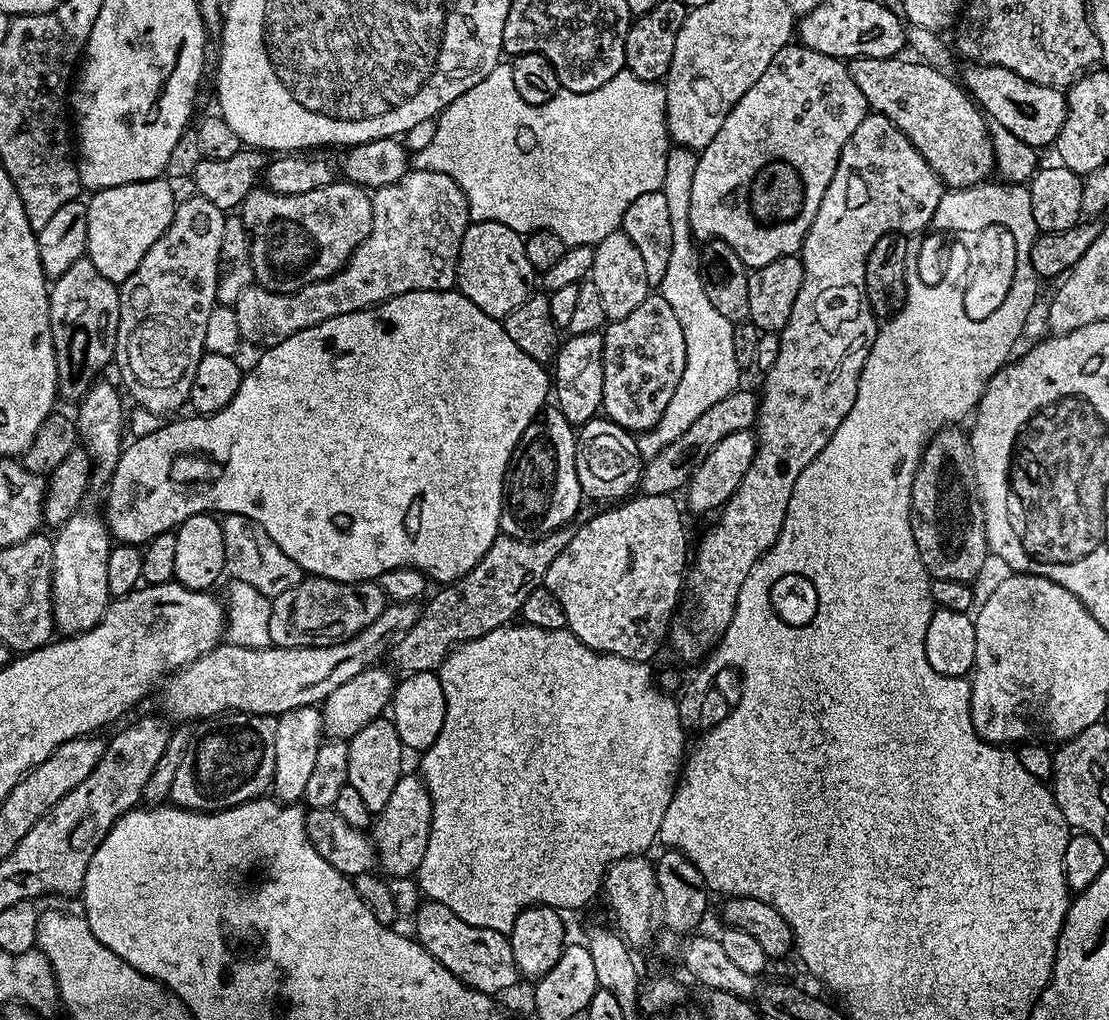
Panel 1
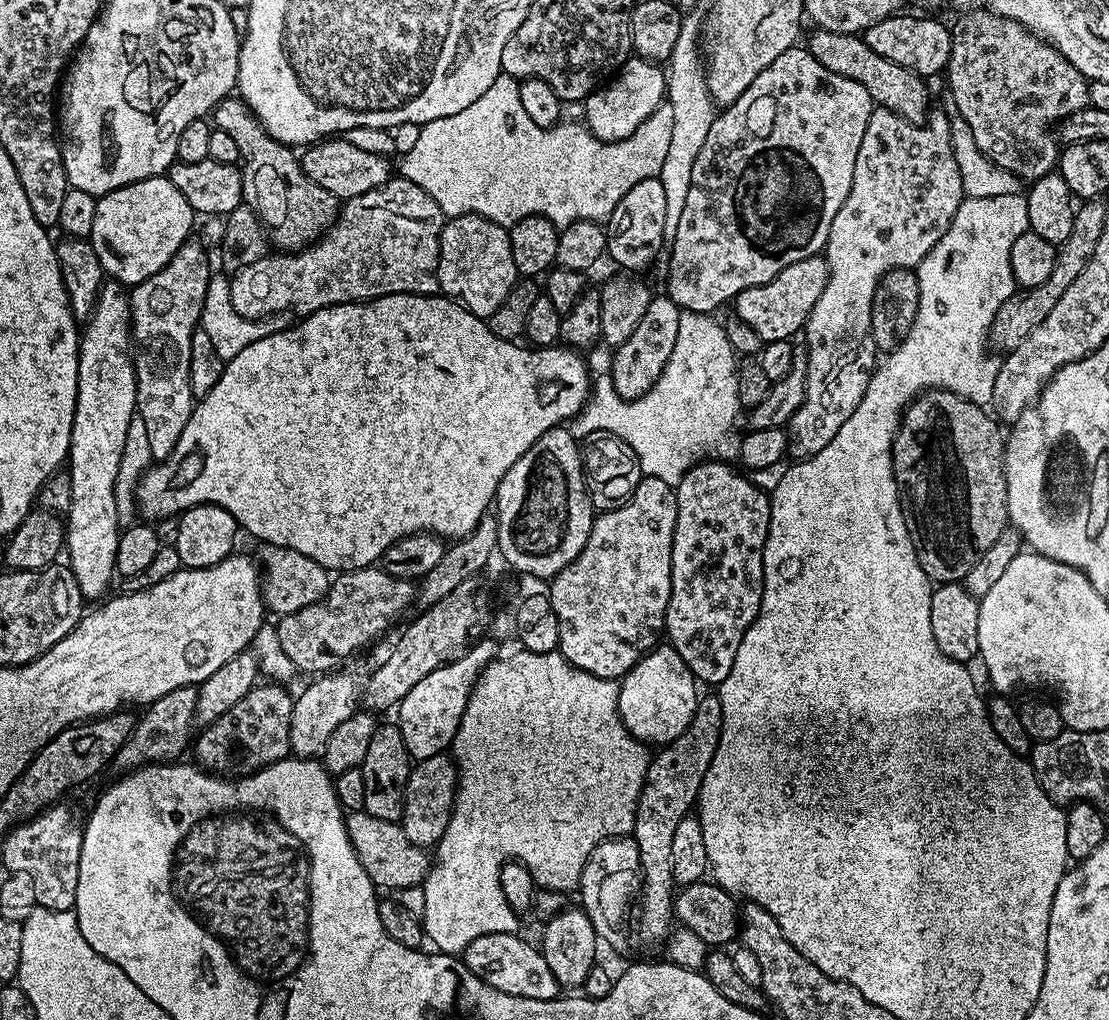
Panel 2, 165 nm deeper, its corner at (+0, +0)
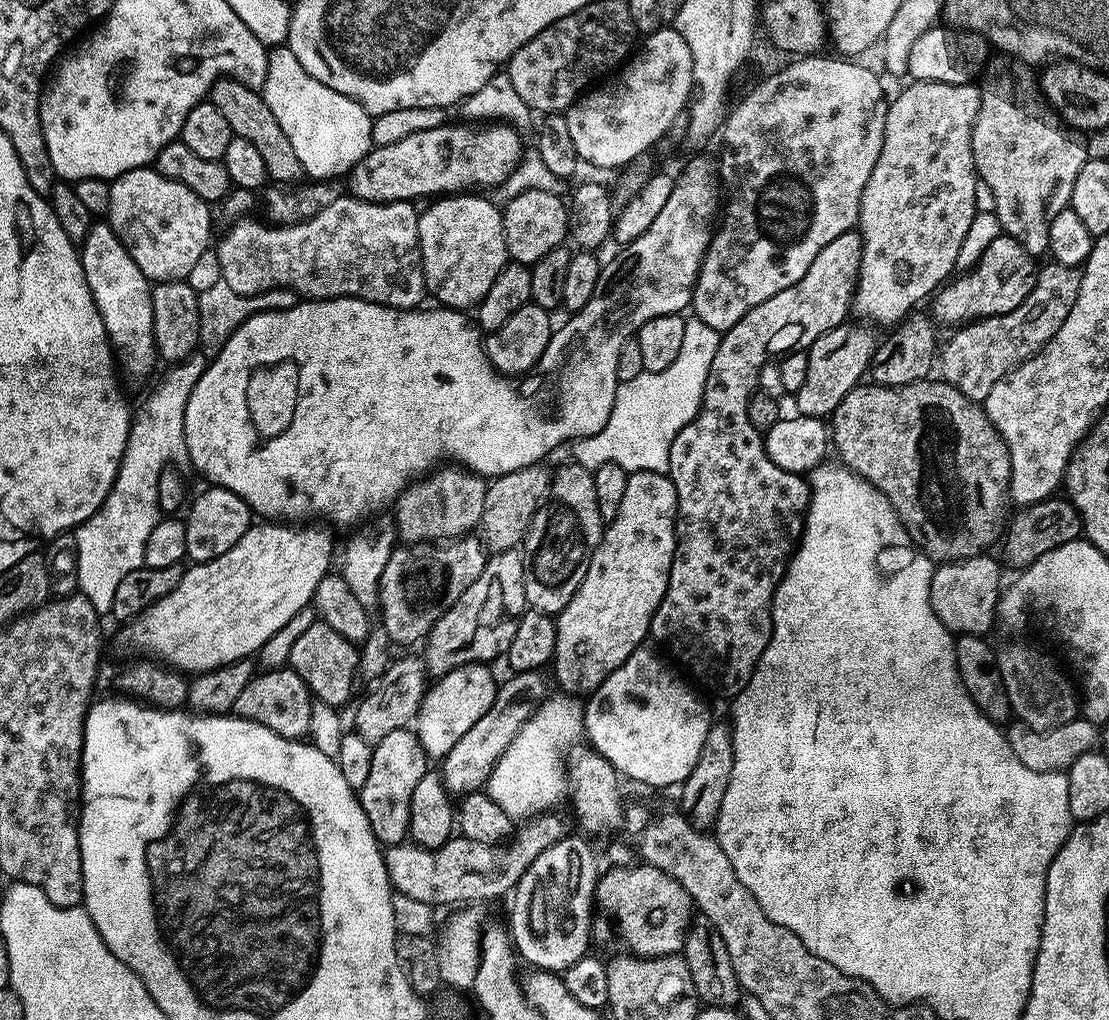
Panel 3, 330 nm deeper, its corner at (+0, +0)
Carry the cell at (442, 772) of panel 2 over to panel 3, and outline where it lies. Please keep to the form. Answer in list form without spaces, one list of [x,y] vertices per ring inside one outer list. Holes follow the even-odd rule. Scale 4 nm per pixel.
[[[516,674],[511,677],[509,684],[499,685],[496,700],[488,713],[482,715],[470,730],[455,742],[439,765],[438,773],[444,782],[445,789],[453,797],[460,798],[469,792],[476,792],[487,785],[488,778],[492,773],[492,767],[496,765],[497,759],[506,750],[520,732],[528,717],[534,711],[533,701],[519,700],[523,692],[532,688],[532,676],[528,674]]]

